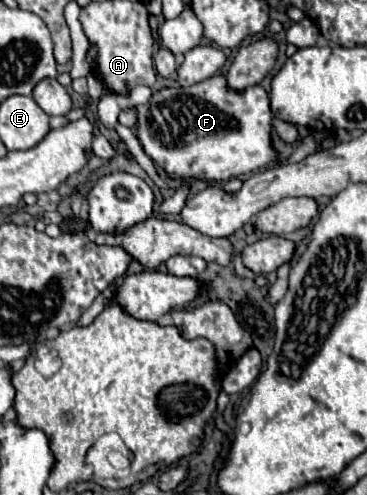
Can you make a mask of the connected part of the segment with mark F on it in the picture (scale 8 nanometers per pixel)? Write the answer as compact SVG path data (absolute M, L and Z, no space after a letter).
M215 74L189 88L181 88L181 86L159 88L151 94L147 104L135 106L135 112L137 112L135 136L143 152L157 166L161 166L171 180L179 180L179 182L207 180L211 184L221 184L241 174L265 170L265 166L269 166L275 160L275 152L271 148L273 112L269 106L269 94L261 84L243 90L233 90L227 86L225 74Z

